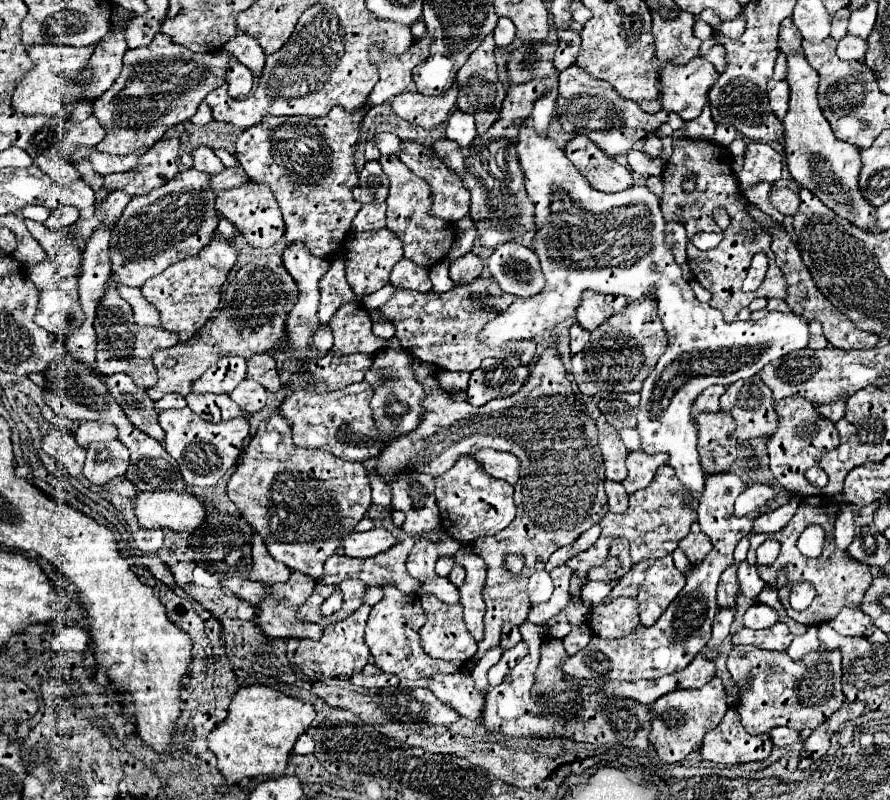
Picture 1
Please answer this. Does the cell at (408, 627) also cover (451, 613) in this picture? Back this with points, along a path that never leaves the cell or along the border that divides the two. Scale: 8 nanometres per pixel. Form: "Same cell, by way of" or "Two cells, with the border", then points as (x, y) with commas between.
Two cells, with the border (420, 595), (421, 605), (425, 614), (425, 624), (420, 628), (419, 635), (424, 652), (435, 659), (462, 661), (465, 665)

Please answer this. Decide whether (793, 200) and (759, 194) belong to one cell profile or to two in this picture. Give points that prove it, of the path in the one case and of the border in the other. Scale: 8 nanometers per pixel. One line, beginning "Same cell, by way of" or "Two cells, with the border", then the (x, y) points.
Two cells, with the border (772, 185), (772, 190), (770, 190), (771, 205), (774, 208), (776, 208), (778, 212), (781, 212), (785, 217)

